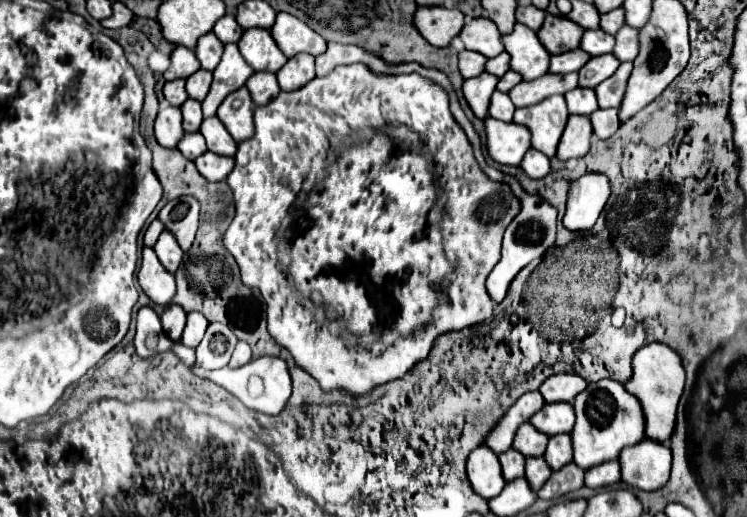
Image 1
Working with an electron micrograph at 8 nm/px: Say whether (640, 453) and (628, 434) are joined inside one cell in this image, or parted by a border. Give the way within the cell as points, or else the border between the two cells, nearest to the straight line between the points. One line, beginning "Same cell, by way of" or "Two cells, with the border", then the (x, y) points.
Two cells, with the border (618, 460), (620, 451), (623, 450), (623, 448), (634, 446), (636, 443), (639, 443), (641, 442), (641, 440), (644, 440), (646, 437)

